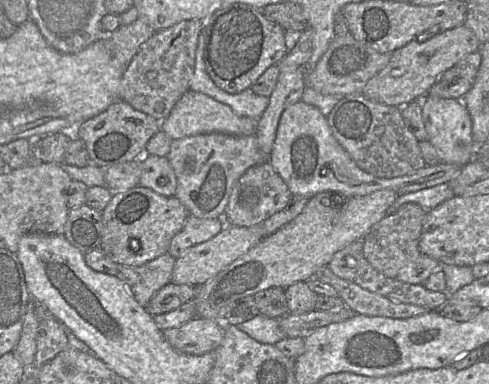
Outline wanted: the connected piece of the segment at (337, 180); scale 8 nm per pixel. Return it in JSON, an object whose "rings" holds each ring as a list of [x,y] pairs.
{"rings":[[[302,100],[288,106],[281,114],[272,151],[268,161],[288,186],[293,196],[311,198],[320,192],[333,192],[340,199],[363,196],[390,189],[398,196],[448,183],[459,175],[463,166],[439,163],[425,166],[405,176],[375,177],[362,170],[338,143],[319,109]]]}

